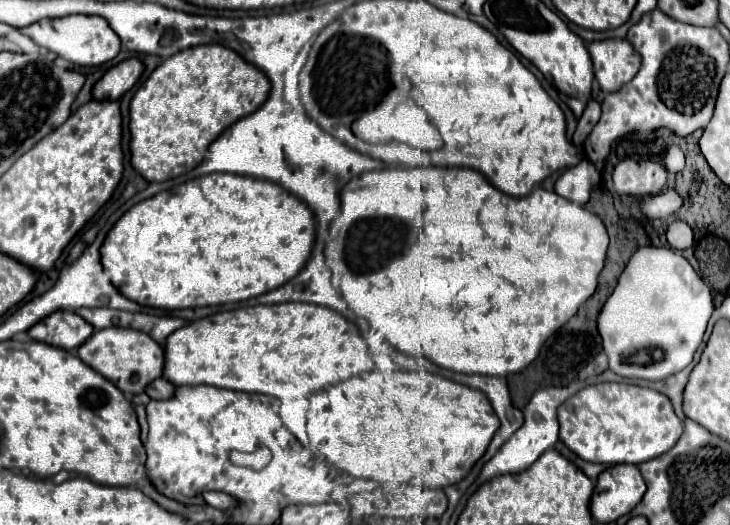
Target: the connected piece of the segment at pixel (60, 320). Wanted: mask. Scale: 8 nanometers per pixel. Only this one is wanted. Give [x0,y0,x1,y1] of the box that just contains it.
[28,310,94,350]

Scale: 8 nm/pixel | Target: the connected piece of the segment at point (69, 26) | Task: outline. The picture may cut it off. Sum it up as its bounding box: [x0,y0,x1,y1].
[20,16,120,66]

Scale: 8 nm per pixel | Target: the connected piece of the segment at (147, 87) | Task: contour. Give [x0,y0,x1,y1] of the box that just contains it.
[130,44,270,182]

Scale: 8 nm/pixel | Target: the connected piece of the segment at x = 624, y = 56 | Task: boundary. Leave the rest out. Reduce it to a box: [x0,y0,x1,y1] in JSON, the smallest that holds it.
[588,38,642,92]

